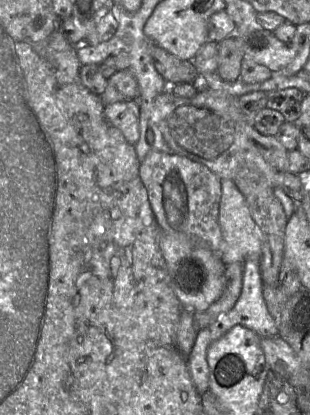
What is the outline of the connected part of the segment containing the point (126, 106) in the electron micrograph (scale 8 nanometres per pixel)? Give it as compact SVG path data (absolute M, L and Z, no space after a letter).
M138 100L117 102L105 107L110 124L123 134L128 143L135 146L140 137L140 104Z

